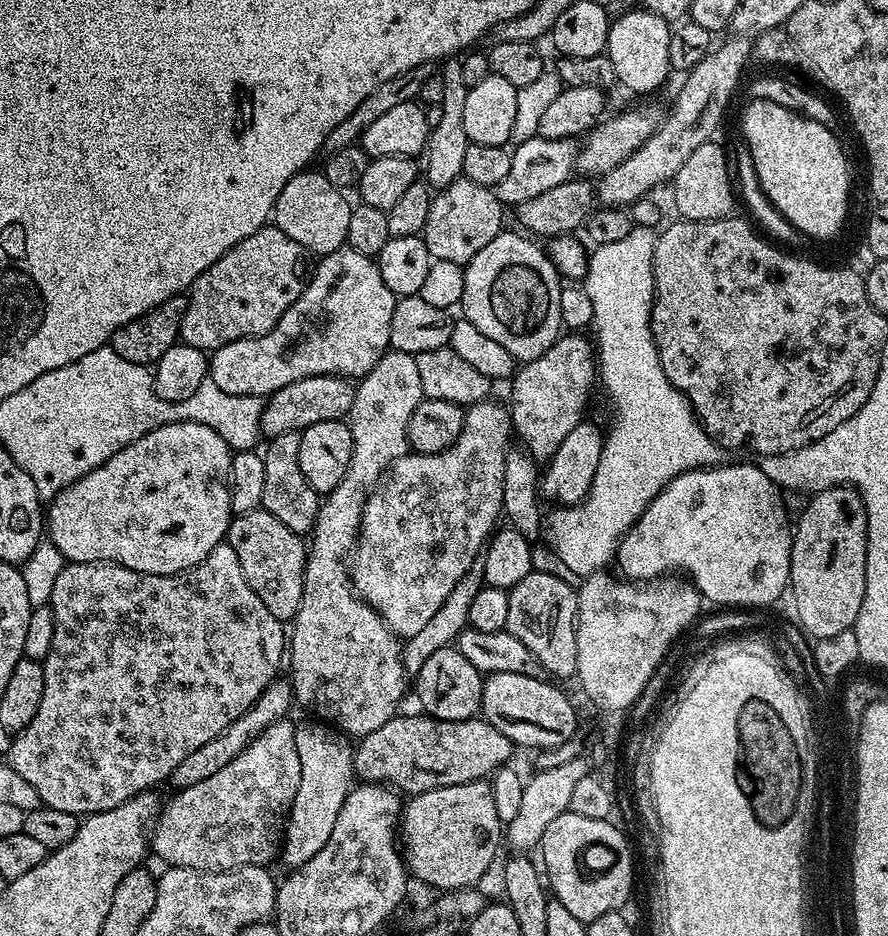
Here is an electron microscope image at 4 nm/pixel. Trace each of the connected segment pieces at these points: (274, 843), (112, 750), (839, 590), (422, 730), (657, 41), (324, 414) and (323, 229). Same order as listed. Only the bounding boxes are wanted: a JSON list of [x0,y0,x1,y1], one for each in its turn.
[[150,719,302,872],[10,542,286,814],[788,486,868,640],[354,714,514,794],[606,10,672,92],[260,376,356,438],[274,170,353,257]]

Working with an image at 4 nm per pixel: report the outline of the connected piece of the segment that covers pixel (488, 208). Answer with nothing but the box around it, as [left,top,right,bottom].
[422,178,505,266]

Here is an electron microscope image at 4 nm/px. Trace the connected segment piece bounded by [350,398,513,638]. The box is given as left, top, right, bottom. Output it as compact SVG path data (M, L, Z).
M492 398L479 400L477 404L471 405L465 411L462 430L449 448L434 454L409 451L407 456L403 456L400 460L392 463L392 467L388 469L383 479L368 493L368 501L364 503L364 513L360 519L356 546L350 556L350 583L356 595L376 610L376 613L386 621L388 628L391 632L396 633L397 637L407 638L418 634L418 630L422 630L422 626L426 626L426 622L430 622L430 618L434 618L434 614L438 614L438 606L442 606L442 602L446 602L446 598L454 590L454 586L458 586L462 574L466 574L466 570L470 570L470 566L481 555L482 549L487 545L494 529L497 527L496 519L498 521L501 519L504 463L506 462L506 453L510 451L508 436L510 440L513 430L509 409L505 405L503 408L502 405L495 404L494 400Z

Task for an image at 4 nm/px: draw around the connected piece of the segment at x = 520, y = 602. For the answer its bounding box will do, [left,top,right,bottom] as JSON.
[507,572,578,680]

